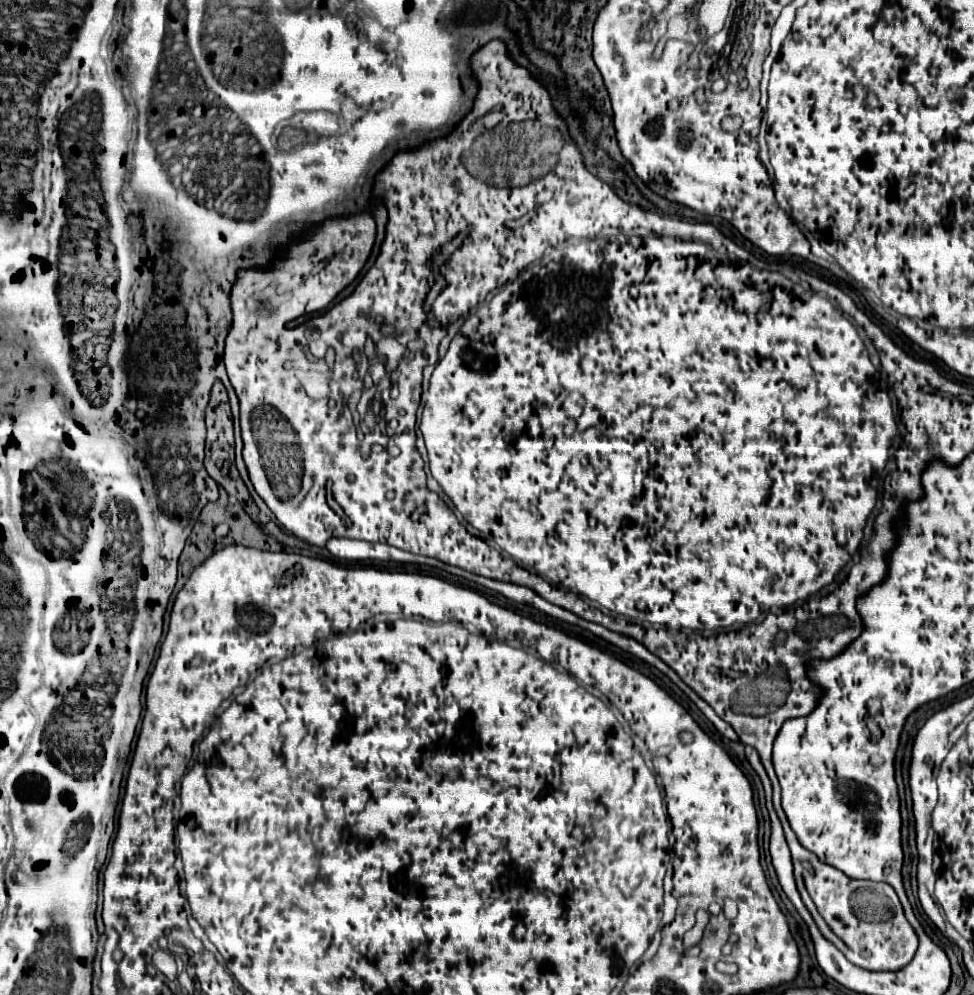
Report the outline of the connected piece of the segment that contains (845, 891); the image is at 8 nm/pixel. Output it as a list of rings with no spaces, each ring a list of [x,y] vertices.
[[[813,866],[811,872],[805,872],[805,886],[817,904],[817,910],[829,924],[829,928],[855,952],[871,952],[871,970],[901,970],[907,966],[917,950],[917,934],[913,926],[907,922],[901,902],[895,894],[895,890],[885,882],[871,882],[871,880],[851,880],[843,872],[835,870],[833,866]]]

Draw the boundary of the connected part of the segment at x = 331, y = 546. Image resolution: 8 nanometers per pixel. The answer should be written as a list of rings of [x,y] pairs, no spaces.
[[[329,538],[327,550],[343,560],[387,560],[387,544],[371,544],[349,538]]]

